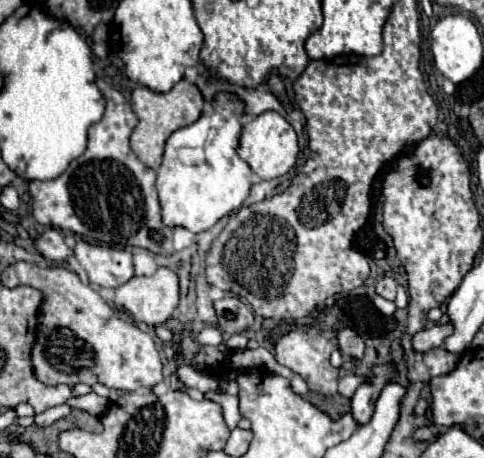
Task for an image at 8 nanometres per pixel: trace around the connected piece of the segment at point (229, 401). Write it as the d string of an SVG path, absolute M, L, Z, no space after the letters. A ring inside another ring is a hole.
M210 391L205 393L205 399L212 399L212 401L216 401L222 407L222 415L224 415L226 425L228 425L230 431L238 425L240 413L238 413L238 397L236 395Z

